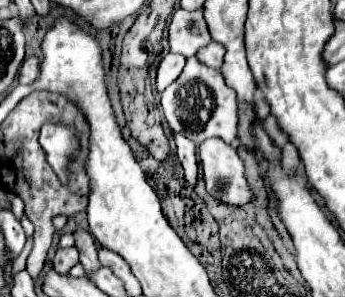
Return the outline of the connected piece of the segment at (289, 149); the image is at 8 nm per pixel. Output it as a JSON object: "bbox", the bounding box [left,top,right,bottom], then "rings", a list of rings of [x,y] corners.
{"bbox":[283,142,301,170],"rings":[[[287,142],[285,146],[283,146],[283,168],[287,168],[287,170],[293,170],[293,168],[297,168],[299,166],[299,162],[301,162],[301,158],[299,158],[299,152],[297,152],[297,148],[291,144],[291,142]]]}

